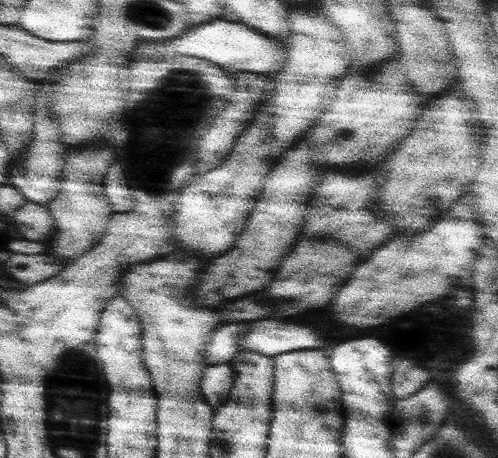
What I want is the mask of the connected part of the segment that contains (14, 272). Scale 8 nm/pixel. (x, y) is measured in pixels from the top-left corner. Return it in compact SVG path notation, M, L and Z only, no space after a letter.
M7 254L3 272L24 287L31 287L54 278L68 263L52 261L46 254Z

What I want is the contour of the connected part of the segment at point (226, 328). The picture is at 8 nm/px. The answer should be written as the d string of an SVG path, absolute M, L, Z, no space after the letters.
M252 321L230 322L218 328L206 348L206 360L213 365L229 363L240 351L238 340L248 326L252 326Z

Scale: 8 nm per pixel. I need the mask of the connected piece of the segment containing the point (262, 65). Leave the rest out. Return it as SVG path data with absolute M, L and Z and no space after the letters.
M228 20L208 21L196 25L196 28L186 30L180 37L172 39L162 39L154 43L140 43L132 49L132 60L144 60L144 58L166 58L166 56L196 56L196 58L206 58L214 64L224 66L230 72L270 72L278 60L280 60L280 50L284 48L282 44L278 46L276 40L250 30L246 24L240 22L228 22Z

